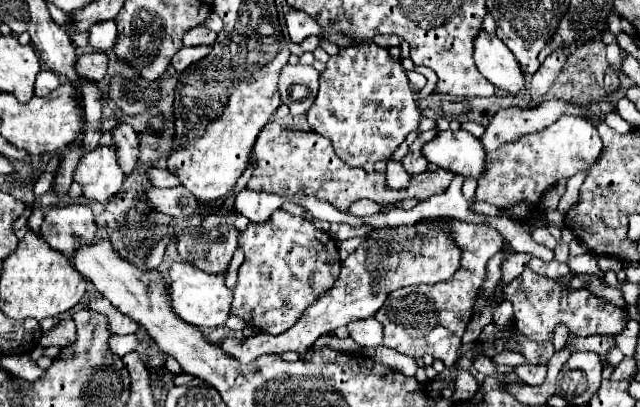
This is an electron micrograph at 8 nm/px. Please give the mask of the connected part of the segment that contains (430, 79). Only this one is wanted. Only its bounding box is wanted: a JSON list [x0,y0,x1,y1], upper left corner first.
[414,66,437,100]

